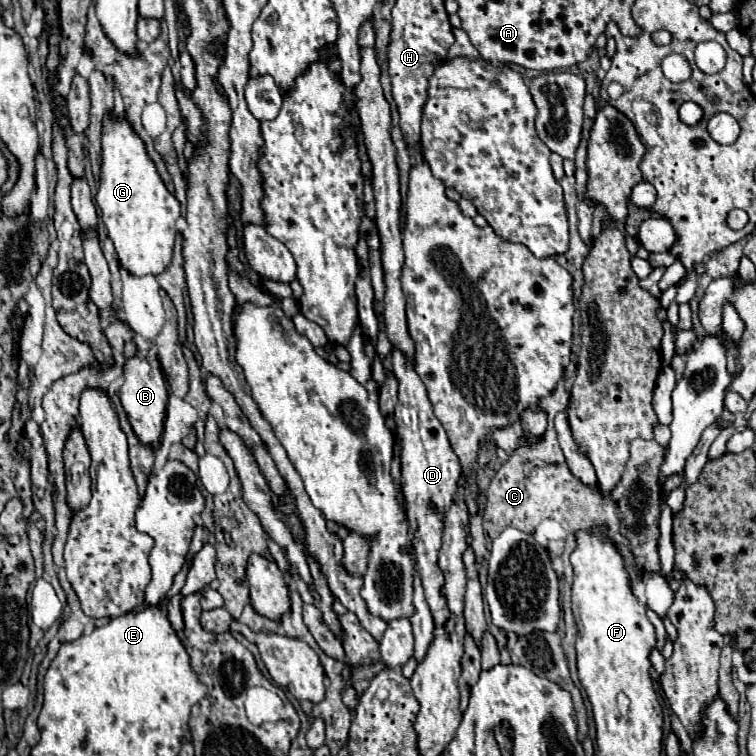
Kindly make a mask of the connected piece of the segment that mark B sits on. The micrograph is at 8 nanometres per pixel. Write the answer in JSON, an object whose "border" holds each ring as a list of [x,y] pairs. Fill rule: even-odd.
{"border":[[[147,357],[127,359],[125,383],[119,393],[121,393],[121,405],[129,417],[129,423],[133,427],[133,433],[137,435],[137,439],[141,443],[157,449],[161,445],[163,421],[165,421],[165,411],[167,411],[167,381],[161,373],[161,367],[157,363],[149,363]]]}

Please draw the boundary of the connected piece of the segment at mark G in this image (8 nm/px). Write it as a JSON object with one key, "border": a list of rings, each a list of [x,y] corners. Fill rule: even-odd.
{"border":[[[115,113],[107,115],[103,127],[103,163],[97,205],[101,207],[101,219],[123,269],[141,277],[159,275],[169,267],[177,237],[175,221],[181,215],[181,205],[163,185],[143,141],[133,133],[129,121],[119,119]]]}

